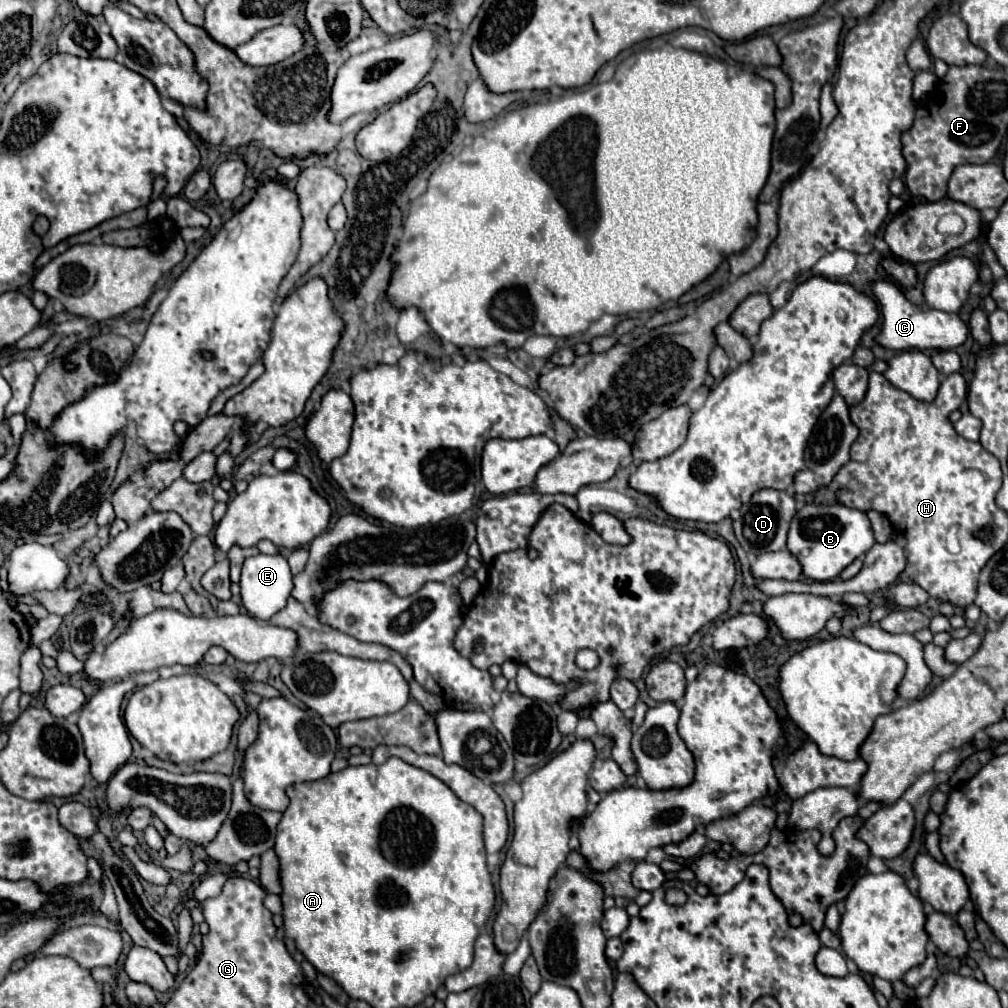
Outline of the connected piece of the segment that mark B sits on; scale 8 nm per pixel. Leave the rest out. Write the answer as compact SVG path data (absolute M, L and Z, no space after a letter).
M807 502L791 520L787 550L799 560L801 570L807 578L827 582L841 574L855 558L863 556L875 544L871 522L865 512L835 504L813 504Z

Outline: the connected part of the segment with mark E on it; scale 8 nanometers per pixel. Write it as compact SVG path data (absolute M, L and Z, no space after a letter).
M257 554L243 562L239 586L241 586L241 600L243 600L243 606L247 608L247 612L251 616L255 616L257 620L267 622L267 620L271 620L273 614L277 614L279 610L285 608L287 598L291 596L291 590L293 590L293 574L289 570L287 560L281 554L277 554L277 556Z

